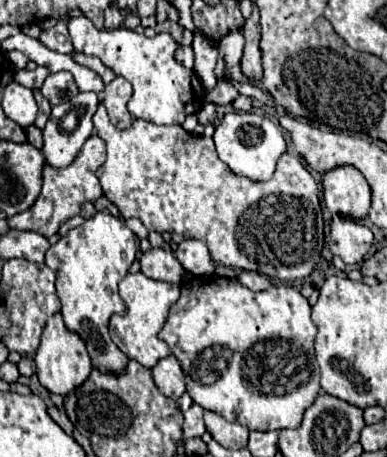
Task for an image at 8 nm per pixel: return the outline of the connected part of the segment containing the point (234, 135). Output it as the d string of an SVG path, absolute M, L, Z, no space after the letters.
M231 112L225 114L223 120L215 126L213 134L215 150L219 160L229 166L229 170L237 176L245 176L253 182L267 182L275 172L275 164L279 156L285 152L285 140L281 134L281 126L265 116L257 116L251 112Z

